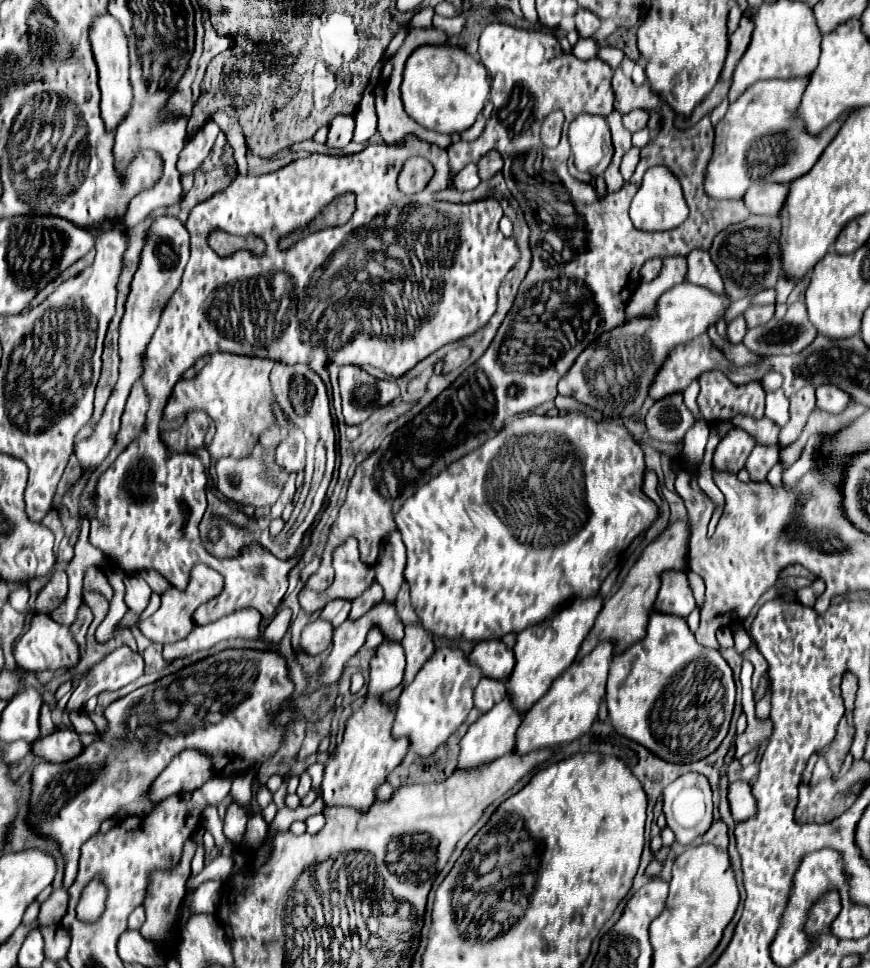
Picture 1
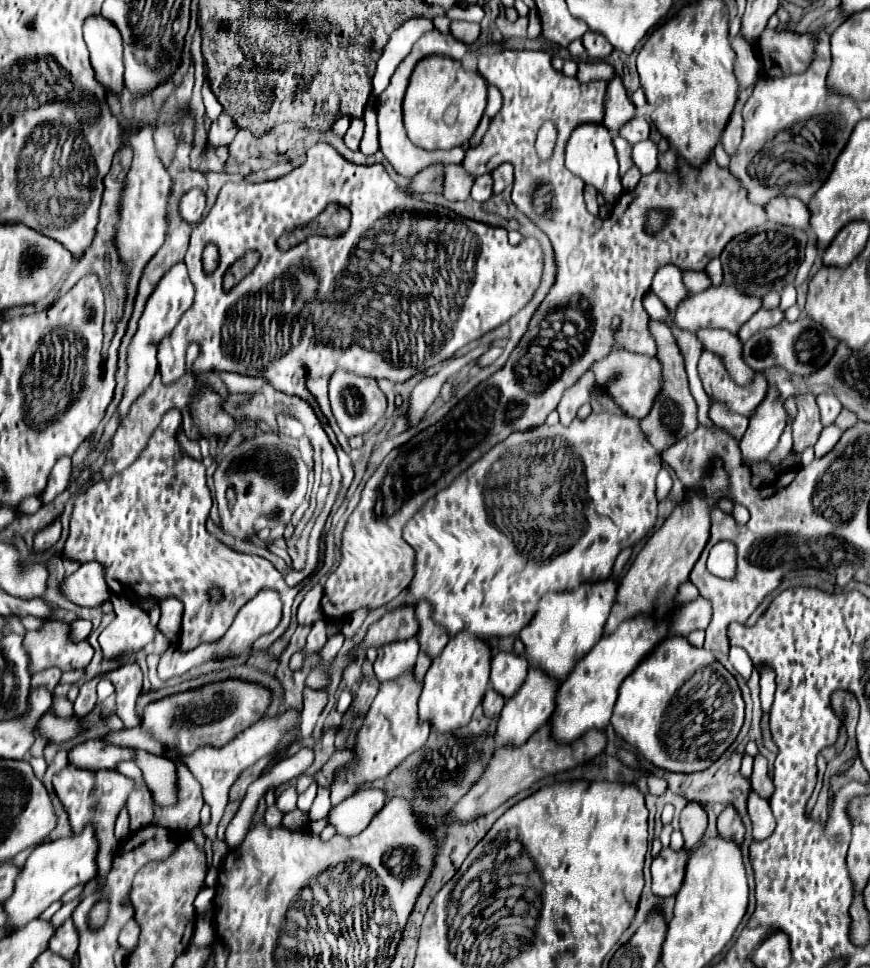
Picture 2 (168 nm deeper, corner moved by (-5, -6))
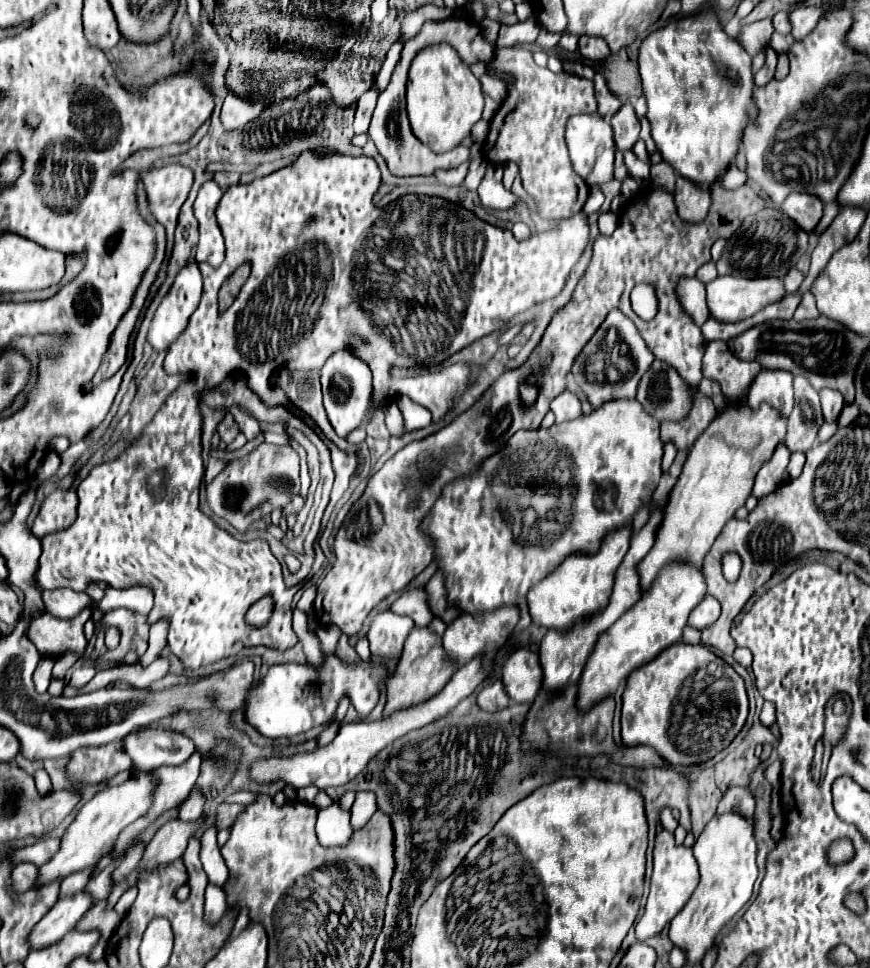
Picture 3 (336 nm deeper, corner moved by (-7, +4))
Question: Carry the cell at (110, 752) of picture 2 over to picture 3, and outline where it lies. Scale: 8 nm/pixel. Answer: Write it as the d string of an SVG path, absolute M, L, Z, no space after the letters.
M141 729L125 737L125 751L137 769L157 769L161 765L181 765L197 745L171 729Z

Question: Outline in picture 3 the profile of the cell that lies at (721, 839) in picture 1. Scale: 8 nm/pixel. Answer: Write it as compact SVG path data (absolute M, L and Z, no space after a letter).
M729 787L723 793L723 799L717 805L717 813L741 813L745 817L753 817L755 799L747 787Z

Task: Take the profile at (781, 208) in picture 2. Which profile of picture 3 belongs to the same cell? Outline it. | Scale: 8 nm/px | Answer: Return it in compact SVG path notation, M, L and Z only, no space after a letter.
M791 193L783 201L781 211L789 215L801 229L807 229L807 233L811 233L823 215L823 201L809 193Z

